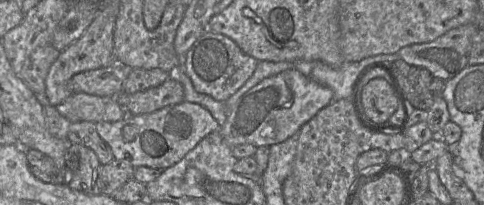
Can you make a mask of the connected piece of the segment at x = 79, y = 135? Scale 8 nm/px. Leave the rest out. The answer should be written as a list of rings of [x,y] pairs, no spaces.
[[[90,121],[71,123],[67,141],[69,144],[90,148],[96,153],[101,165],[105,165],[114,160],[114,155],[109,145],[99,136],[95,124]]]

